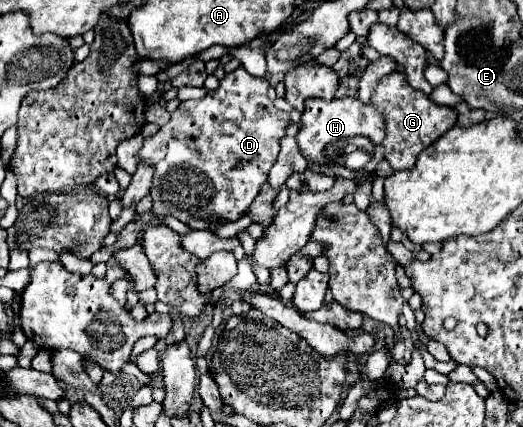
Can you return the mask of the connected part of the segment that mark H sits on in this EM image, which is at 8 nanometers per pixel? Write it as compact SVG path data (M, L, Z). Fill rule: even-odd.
M353 97L331 99L331 101L307 99L301 121L303 121L303 129L297 133L299 151L307 161L313 161L317 165L327 165L329 169L333 169L337 177L355 179L355 177L369 175L375 171L377 163L383 159L385 121L383 121L383 115L373 105L365 105ZM355 151L363 151L369 155L369 161L359 169L347 167L347 157Z

